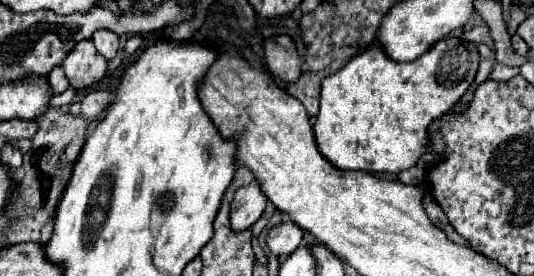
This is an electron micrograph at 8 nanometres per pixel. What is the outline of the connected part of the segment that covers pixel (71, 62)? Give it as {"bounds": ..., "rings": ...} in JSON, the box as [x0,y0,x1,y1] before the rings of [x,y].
{"bounds":[64,41,108,91],"rings":[[[80,41],[64,59],[64,71],[70,85],[78,91],[102,81],[108,75],[108,61],[100,57],[92,41]]]}

